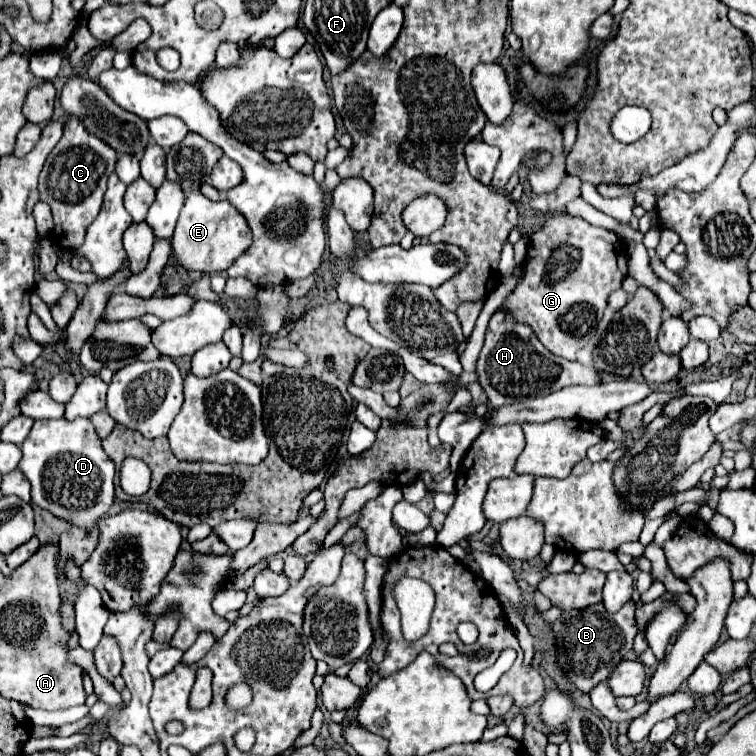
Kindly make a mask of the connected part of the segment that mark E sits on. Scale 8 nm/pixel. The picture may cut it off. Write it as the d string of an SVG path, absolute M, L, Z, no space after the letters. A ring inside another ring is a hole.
M192 192L186 196L176 224L176 232L172 236L172 256L176 258L176 264L202 274L226 272L232 262L248 250L250 244L252 234L246 218L236 208L232 208L228 200L212 202L202 192Z

